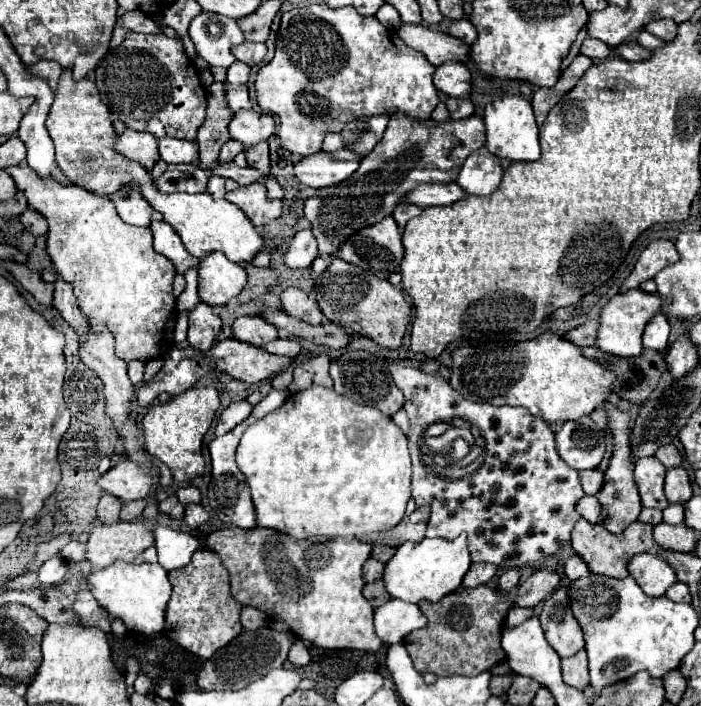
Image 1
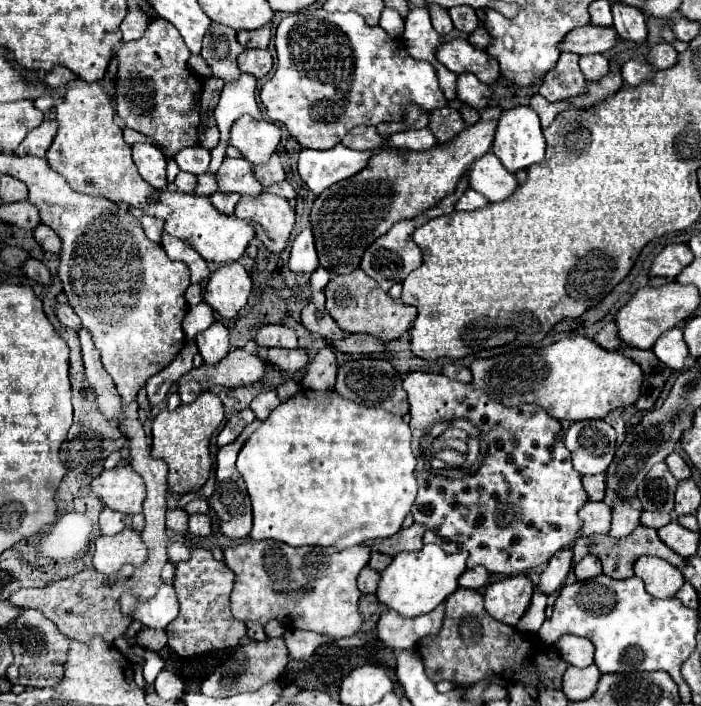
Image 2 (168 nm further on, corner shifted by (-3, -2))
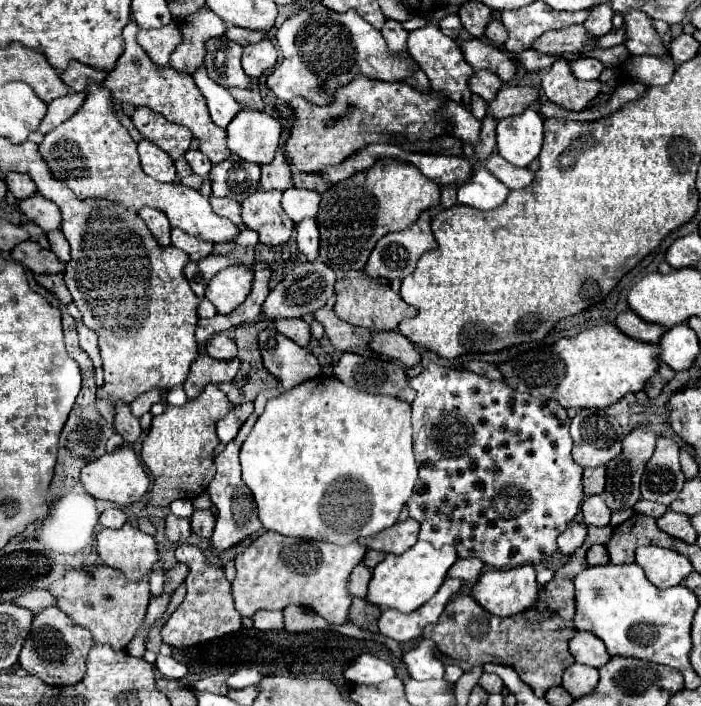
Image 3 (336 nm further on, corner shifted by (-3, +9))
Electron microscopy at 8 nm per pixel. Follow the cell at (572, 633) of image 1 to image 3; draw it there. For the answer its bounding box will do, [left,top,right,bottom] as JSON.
[570,632,610,668]

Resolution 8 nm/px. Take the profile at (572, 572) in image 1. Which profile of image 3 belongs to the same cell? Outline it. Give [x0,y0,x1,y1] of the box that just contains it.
[586,546,610,566]

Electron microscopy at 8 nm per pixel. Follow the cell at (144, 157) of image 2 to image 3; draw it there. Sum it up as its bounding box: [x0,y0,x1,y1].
[138,140,176,182]

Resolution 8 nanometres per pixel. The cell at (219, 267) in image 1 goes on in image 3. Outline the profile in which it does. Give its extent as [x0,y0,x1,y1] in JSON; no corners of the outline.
[206,268,254,314]

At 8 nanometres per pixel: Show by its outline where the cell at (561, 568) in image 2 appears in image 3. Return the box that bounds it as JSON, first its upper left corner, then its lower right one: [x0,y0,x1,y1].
[558,520,588,556]

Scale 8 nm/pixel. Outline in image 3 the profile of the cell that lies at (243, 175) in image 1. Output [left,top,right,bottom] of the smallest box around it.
[292,174,330,192]

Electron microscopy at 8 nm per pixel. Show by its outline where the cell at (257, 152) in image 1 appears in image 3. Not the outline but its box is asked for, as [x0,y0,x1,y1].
[260,152,294,192]

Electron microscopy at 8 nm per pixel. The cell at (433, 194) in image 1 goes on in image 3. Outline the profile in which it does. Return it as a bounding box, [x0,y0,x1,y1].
[458,170,508,210]

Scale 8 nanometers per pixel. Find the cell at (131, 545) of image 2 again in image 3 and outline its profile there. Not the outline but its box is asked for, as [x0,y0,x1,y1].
[96,524,160,580]

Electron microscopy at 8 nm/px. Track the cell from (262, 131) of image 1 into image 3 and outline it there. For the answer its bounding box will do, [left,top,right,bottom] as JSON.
[226,110,280,164]

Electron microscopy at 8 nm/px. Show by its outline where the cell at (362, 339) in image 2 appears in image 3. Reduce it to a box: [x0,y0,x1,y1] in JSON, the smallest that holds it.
[370,332,422,368]

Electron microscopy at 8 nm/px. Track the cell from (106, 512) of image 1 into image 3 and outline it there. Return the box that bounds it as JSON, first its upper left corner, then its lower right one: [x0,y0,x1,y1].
[100,508,126,528]

